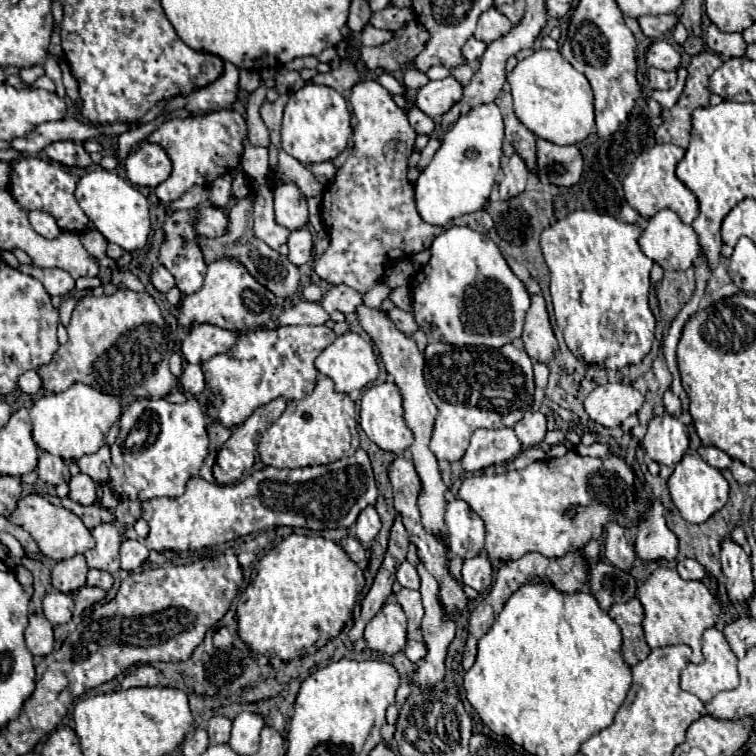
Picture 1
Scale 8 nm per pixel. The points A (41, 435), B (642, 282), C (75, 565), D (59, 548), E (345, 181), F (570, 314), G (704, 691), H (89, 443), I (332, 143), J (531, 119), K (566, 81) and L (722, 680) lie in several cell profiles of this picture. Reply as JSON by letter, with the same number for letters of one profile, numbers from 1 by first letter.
{"A":1,"B":2,"C":3,"D":4,"E":5,"F":2,"G":6,"H":1,"I":7,"J":8,"K":8,"L":6}

